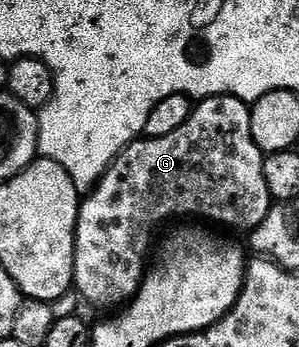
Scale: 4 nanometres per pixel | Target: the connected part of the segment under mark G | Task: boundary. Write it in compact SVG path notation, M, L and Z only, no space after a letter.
M227 95L205 97L193 108L190 119L186 119L186 123L182 123L182 127L178 127L178 131L174 131L171 135L162 135L162 139L154 139L153 137L137 139L118 154L104 176L101 177L100 182L96 184L95 189L81 200L80 214L76 220L77 251L74 255L74 271L76 272L74 289L87 304L89 301L90 304L97 305L100 309L113 308L112 310L115 310L117 307L127 305L139 293L140 282L144 280L146 272L146 262L149 260L148 248L152 245L152 236L155 235L156 228L166 224L171 217L201 217L204 221L213 221L214 224L225 225L228 229L245 229L245 231L256 229L258 223L262 223L262 219L266 219L266 215L271 211L274 202L266 187L266 175L262 175L266 154L258 147L258 143L254 143L254 135L250 131L251 118L252 110L247 101L239 101L236 97Z

